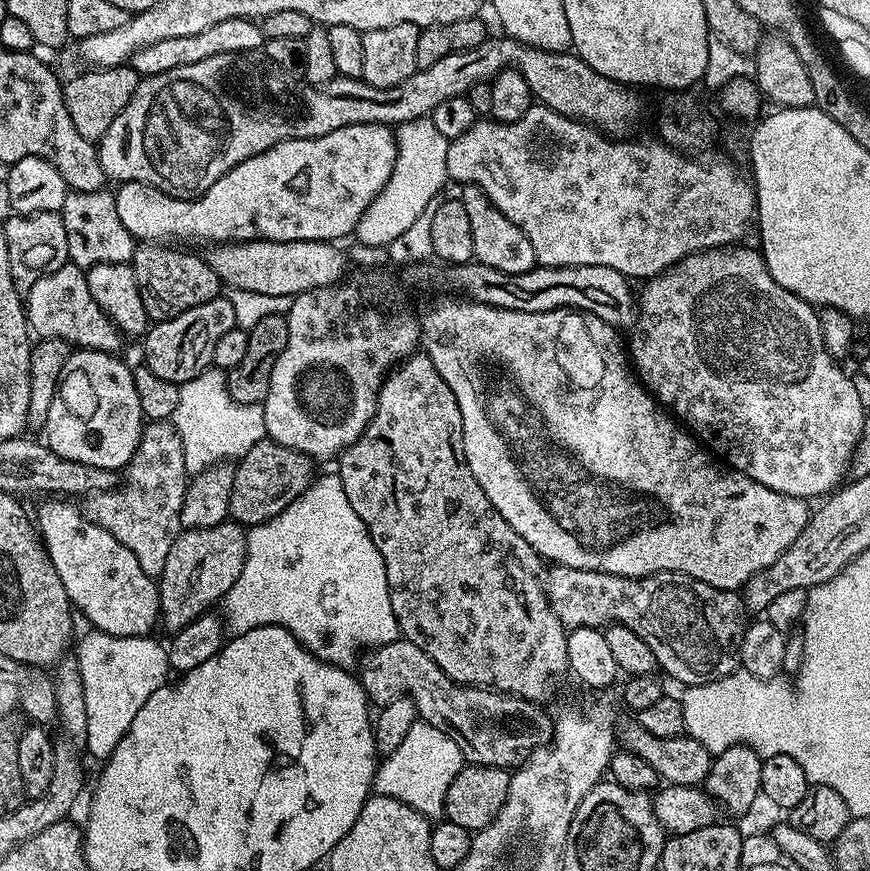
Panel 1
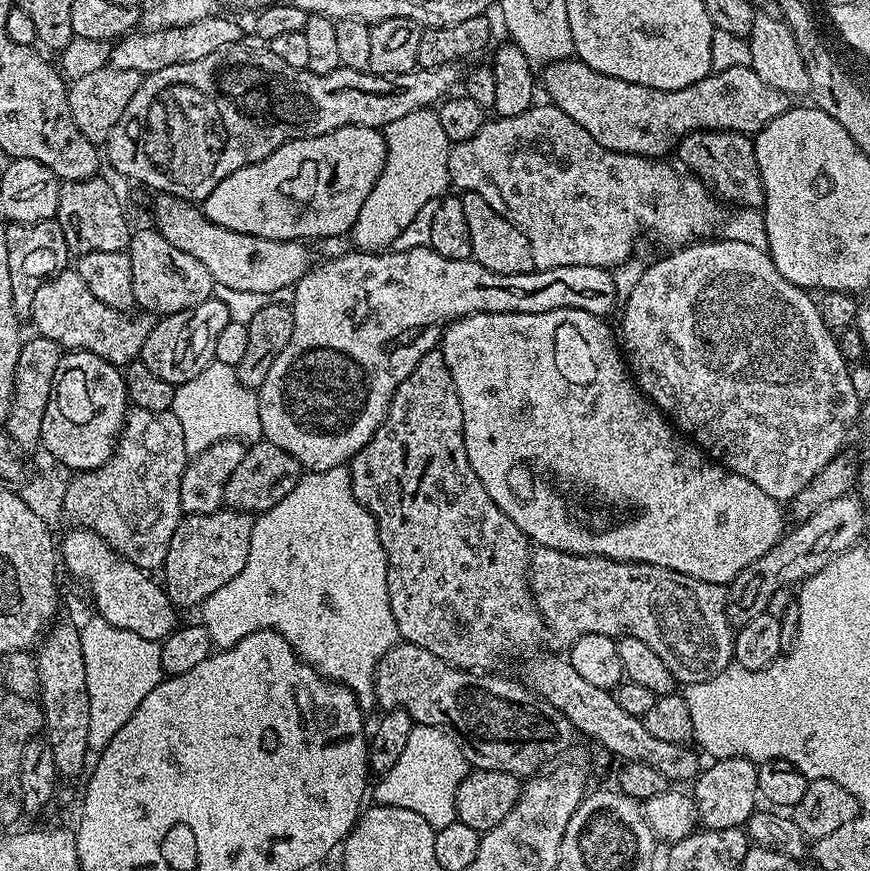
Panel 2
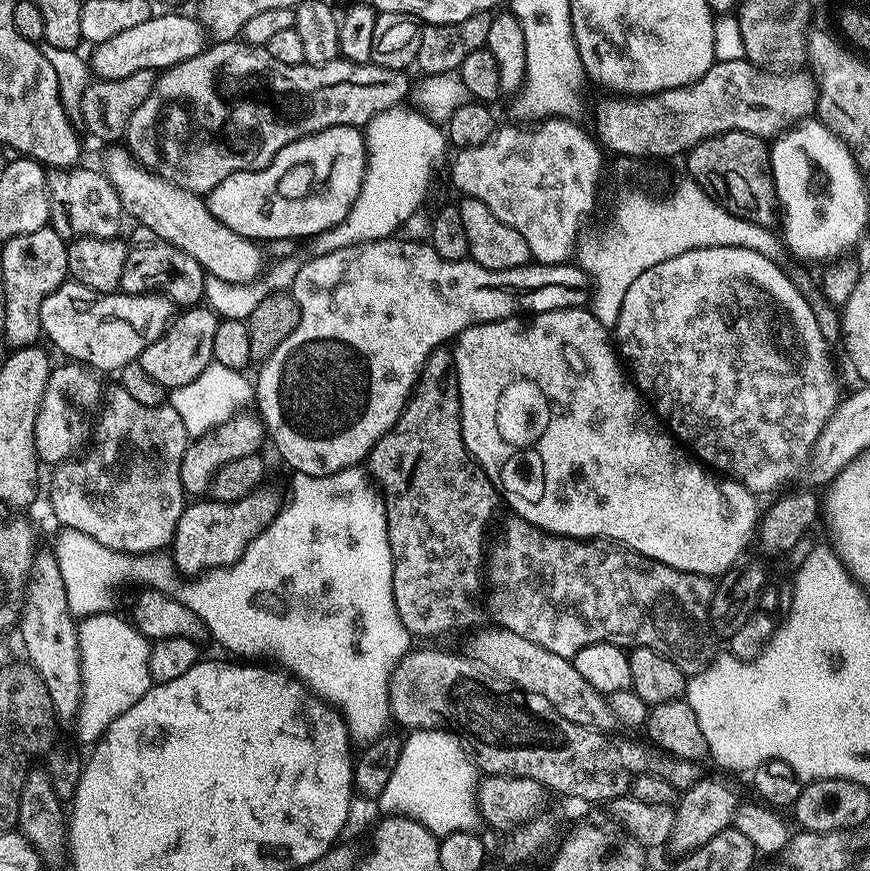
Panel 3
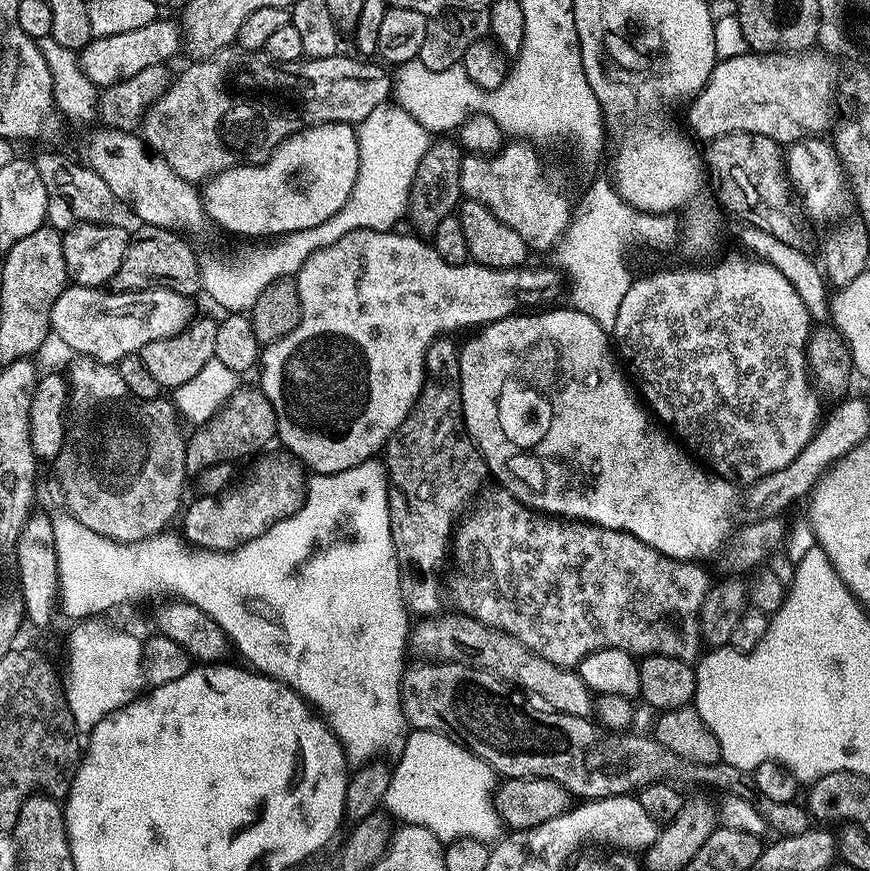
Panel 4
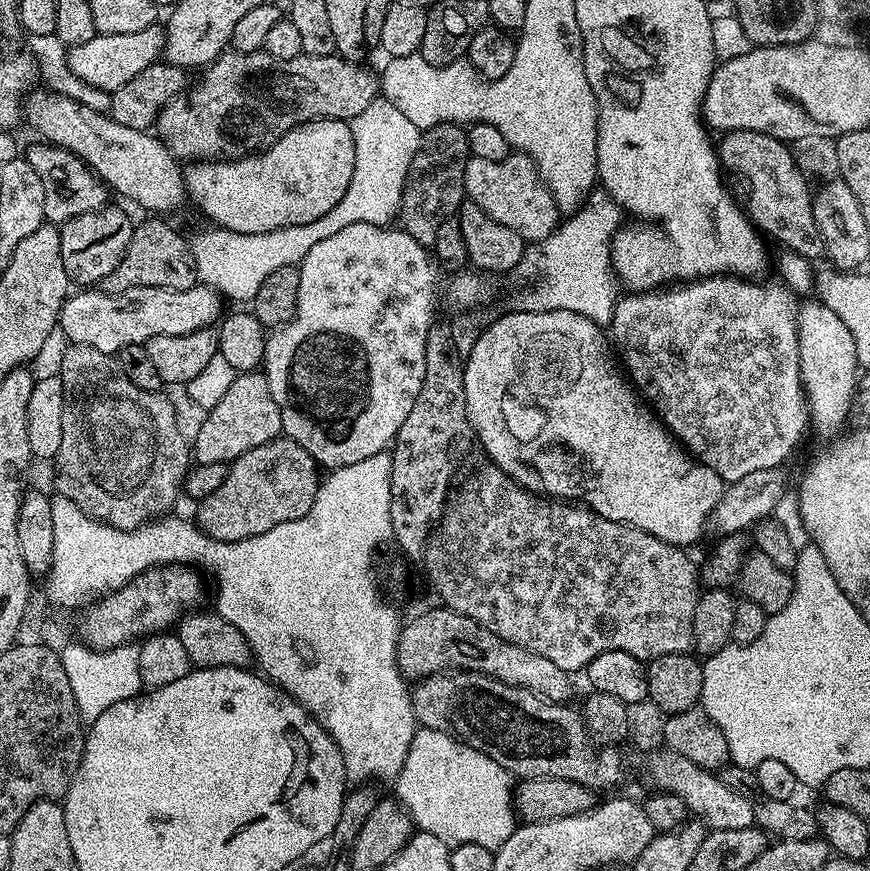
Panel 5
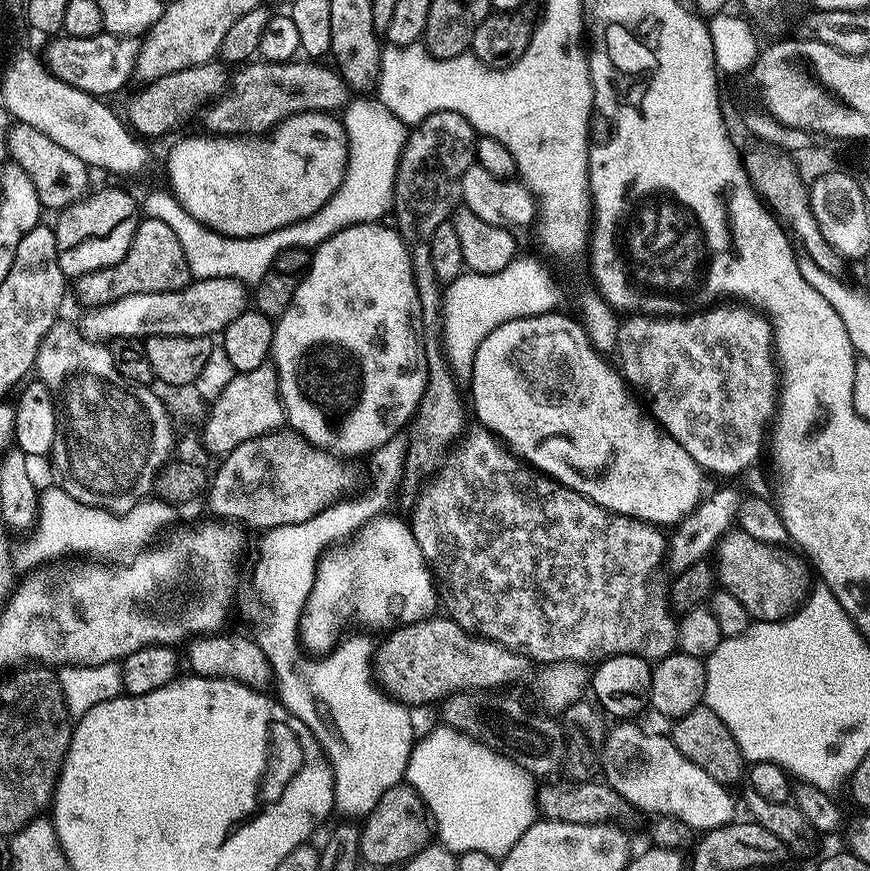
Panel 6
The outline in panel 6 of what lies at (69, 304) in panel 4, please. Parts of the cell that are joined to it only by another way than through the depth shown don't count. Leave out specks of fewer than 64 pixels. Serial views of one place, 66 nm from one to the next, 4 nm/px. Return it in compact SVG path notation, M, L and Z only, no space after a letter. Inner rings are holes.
M228 278L193 279L182 290L158 294L130 294L109 304L85 307L78 327L86 340L111 342L150 336L207 336L216 338L238 314L249 307L250 292L239 281Z

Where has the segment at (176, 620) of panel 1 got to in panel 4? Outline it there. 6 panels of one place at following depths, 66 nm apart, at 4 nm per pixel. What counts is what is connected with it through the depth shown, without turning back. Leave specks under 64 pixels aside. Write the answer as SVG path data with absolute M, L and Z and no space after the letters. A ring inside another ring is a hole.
M283 459L262 461L257 466L256 473L241 488L236 486L223 493L218 502L192 504L189 508L187 505L182 512L183 539L196 550L230 552L258 538L279 520L292 516L301 506L306 482L302 476L300 478L301 469L297 465L291 459Z

